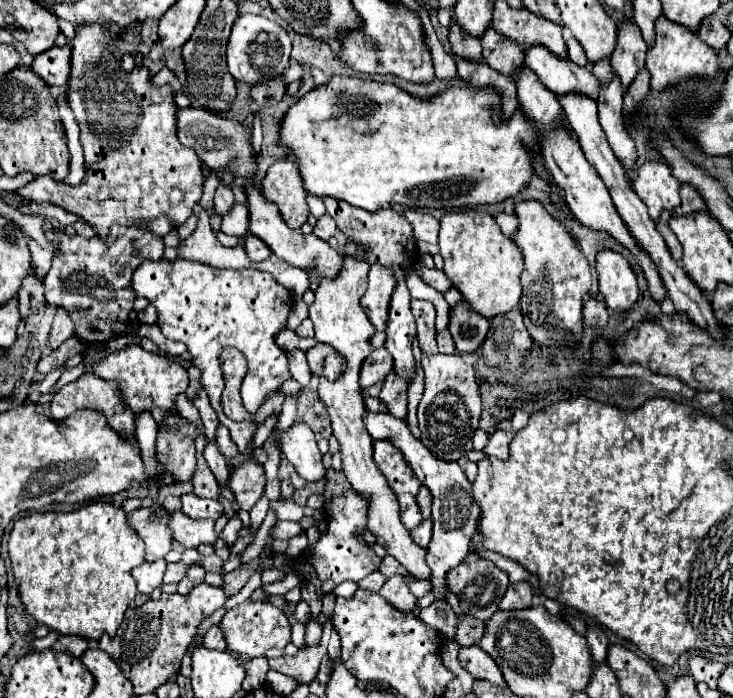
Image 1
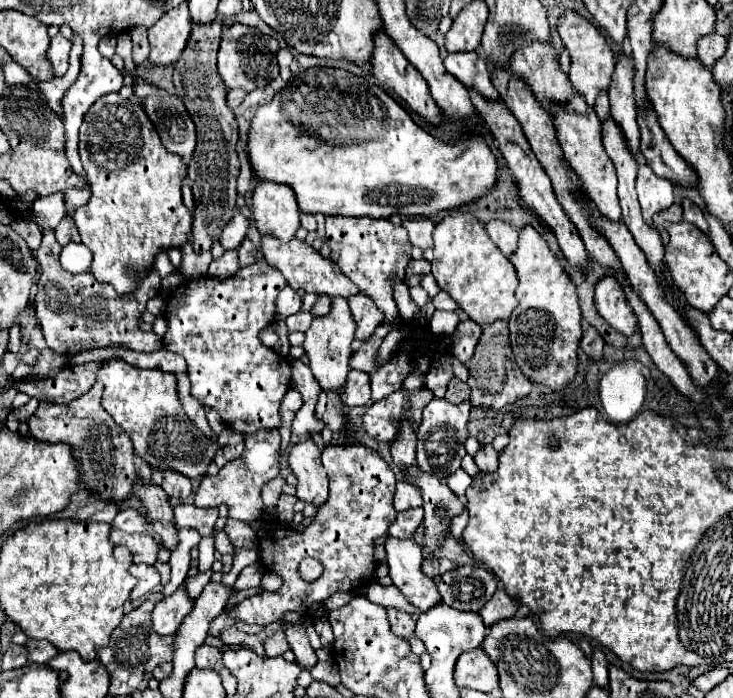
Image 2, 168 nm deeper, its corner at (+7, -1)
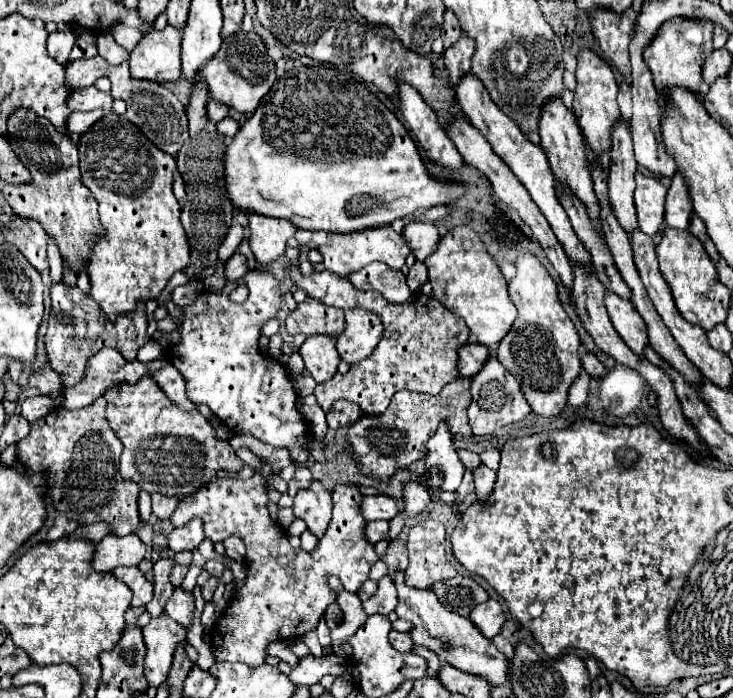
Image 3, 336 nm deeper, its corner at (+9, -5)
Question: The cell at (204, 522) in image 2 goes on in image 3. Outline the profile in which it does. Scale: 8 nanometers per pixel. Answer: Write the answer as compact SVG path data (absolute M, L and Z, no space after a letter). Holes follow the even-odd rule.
M193 519L187 523L187 527L173 529L167 537L167 543L171 551L195 551L203 539L203 523L199 523L199 519Z

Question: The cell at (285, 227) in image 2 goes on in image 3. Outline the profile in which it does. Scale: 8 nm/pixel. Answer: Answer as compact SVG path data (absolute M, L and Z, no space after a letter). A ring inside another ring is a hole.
M249 215L249 247L261 267L277 261L287 241L295 235L295 225L285 219L267 219L263 215Z

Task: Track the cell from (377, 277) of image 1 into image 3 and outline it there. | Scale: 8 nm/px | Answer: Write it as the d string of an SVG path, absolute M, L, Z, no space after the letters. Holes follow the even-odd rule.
M345 311L345 319L347 329L337 339L335 347L345 363L355 365L373 353L381 339L383 325L379 325L379 319L369 311Z

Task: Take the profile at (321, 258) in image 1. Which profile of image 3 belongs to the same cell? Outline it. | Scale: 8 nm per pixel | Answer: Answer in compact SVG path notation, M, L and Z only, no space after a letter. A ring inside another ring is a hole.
M289 267L287 273L291 275L293 283L309 297L343 311L365 309L369 313L375 313L383 323L383 337L367 359L351 367L345 375L337 373L331 381L315 387L315 397L323 411L329 411L331 403L337 399L347 399L355 401L367 415L379 415L387 409L391 397L401 389L437 395L447 383L459 377L457 351L469 341L469 331L457 315L451 315L451 311L447 311L433 297L419 293L419 297L411 295L405 303L391 303L377 291L365 293L355 289L345 277L339 277L331 271L321 271L305 277L299 267Z

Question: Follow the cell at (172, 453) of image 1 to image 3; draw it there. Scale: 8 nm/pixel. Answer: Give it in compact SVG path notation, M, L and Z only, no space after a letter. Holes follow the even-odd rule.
M155 493L155 495L151 495L151 497L153 497L153 515L155 515L157 521L169 519L169 517L173 515L177 503L179 503L177 497L165 497L165 495L161 495L161 493Z

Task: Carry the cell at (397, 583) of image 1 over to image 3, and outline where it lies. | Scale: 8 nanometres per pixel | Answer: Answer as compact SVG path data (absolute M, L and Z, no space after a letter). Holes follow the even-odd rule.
M391 631L389 633L389 641L391 645L401 651L401 653L411 653L413 649L413 643L411 643L411 637L407 633L399 633L399 631Z

